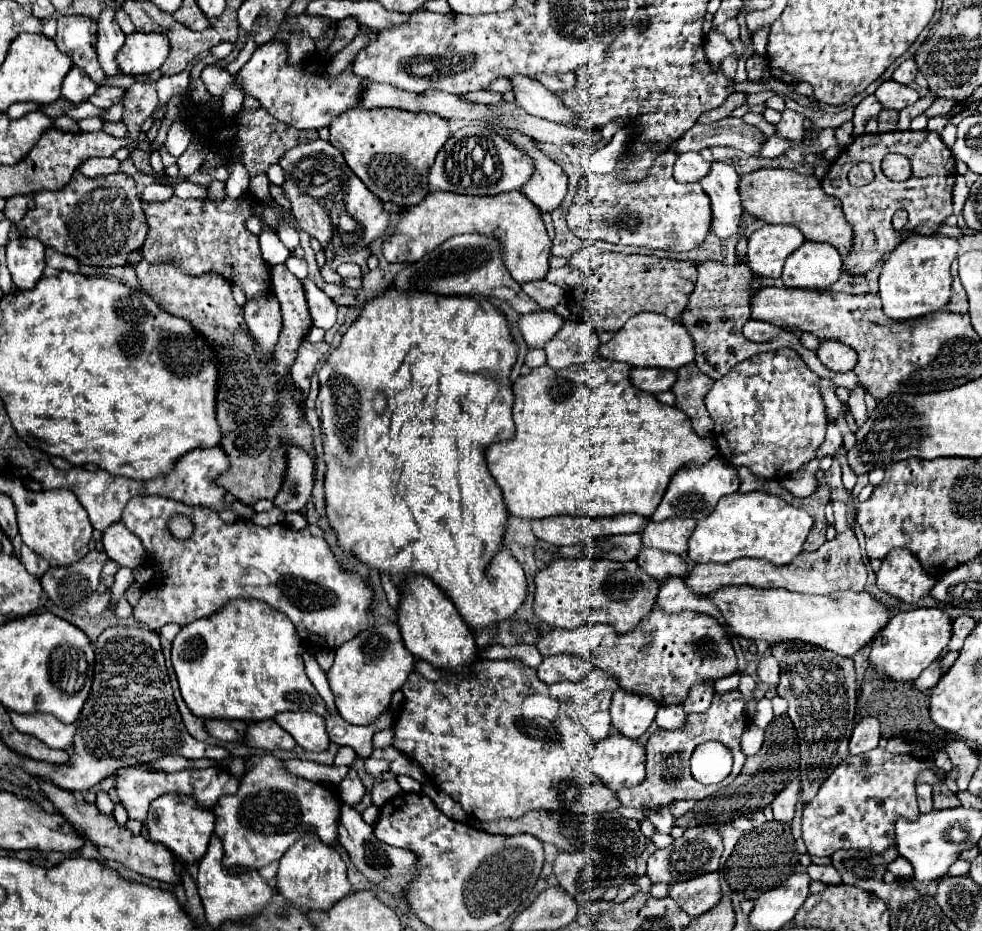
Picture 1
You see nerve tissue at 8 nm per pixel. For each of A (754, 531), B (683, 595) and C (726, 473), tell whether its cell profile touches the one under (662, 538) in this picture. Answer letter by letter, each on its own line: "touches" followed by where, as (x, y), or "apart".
A: touches (690, 536)
B: apart
C: touches (675, 516)

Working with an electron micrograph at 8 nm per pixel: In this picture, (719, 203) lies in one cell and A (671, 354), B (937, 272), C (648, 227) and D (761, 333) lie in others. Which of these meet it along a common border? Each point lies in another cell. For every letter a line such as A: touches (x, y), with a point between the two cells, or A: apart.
A: apart
B: apart
C: touches (710, 203)
D: apart

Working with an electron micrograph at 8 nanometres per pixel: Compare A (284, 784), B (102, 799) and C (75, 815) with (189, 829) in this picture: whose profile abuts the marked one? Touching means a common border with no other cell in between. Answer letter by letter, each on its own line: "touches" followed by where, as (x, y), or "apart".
A: touches (214, 820)
B: apart
C: touches (165, 848)

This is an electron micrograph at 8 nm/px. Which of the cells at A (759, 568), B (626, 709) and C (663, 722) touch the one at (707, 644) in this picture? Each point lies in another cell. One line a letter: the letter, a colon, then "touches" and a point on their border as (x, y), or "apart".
A: apart
B: touches (640, 695)
C: touches (670, 706)

